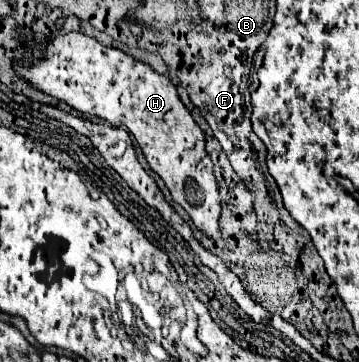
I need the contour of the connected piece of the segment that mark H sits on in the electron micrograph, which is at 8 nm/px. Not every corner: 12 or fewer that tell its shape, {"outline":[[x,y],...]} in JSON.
{"outline":[[79,32],[17,70],[125,126],[209,236],[219,190],[169,78]]}

